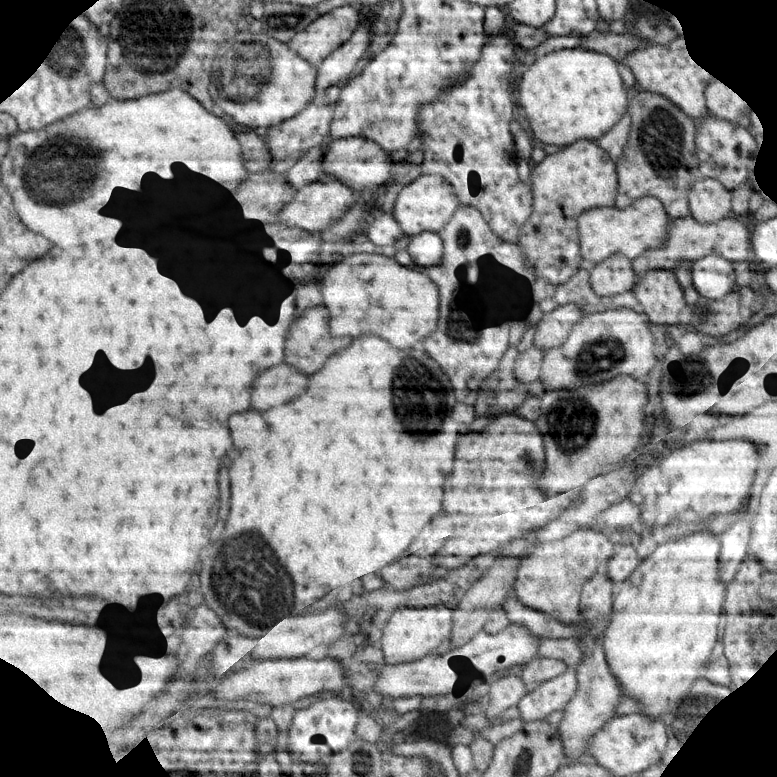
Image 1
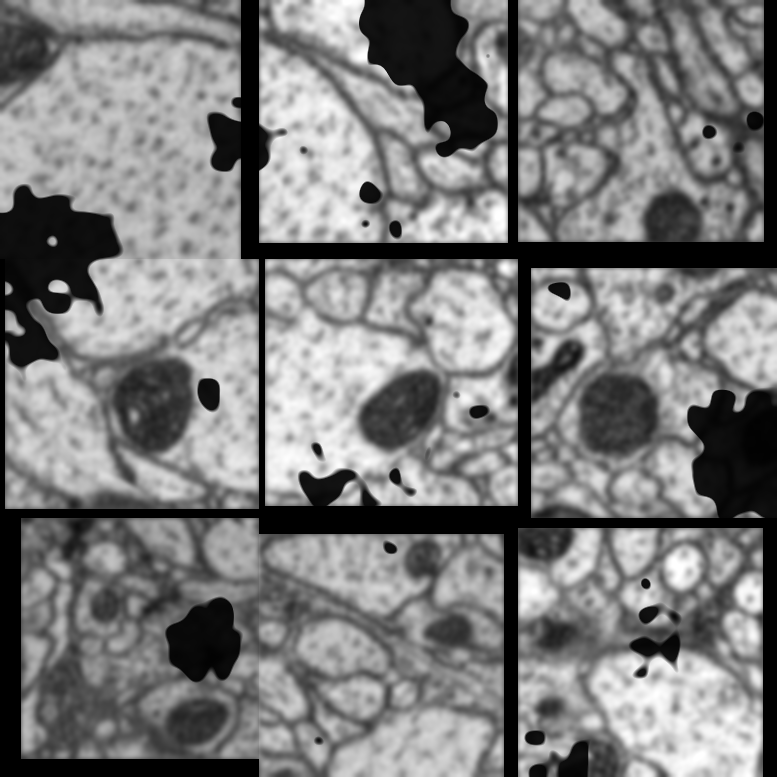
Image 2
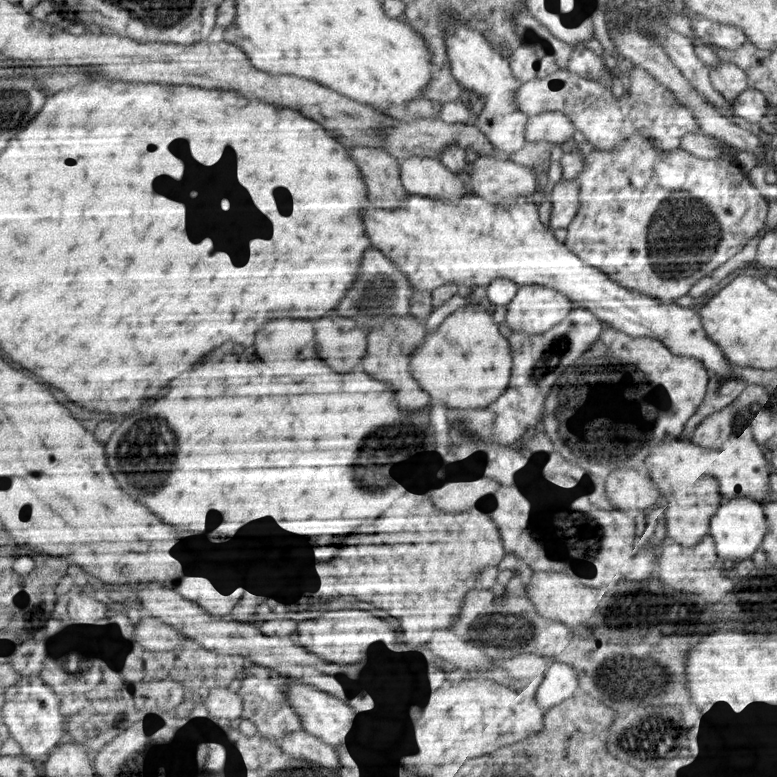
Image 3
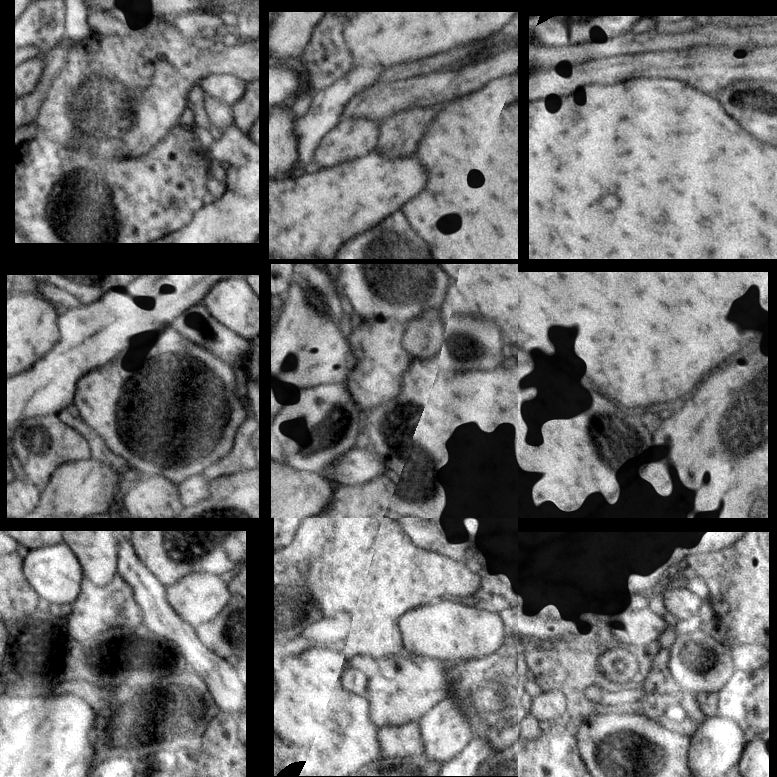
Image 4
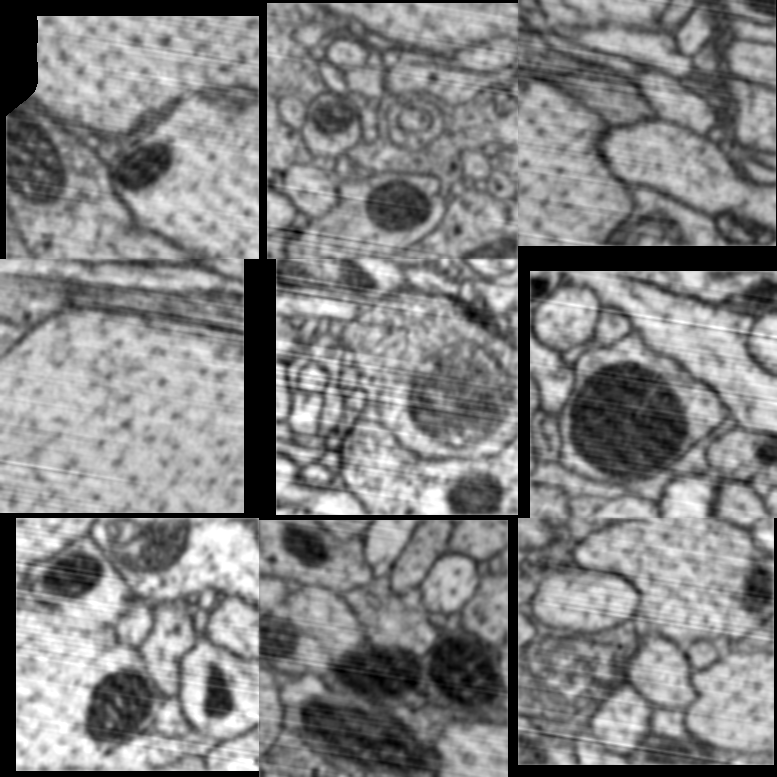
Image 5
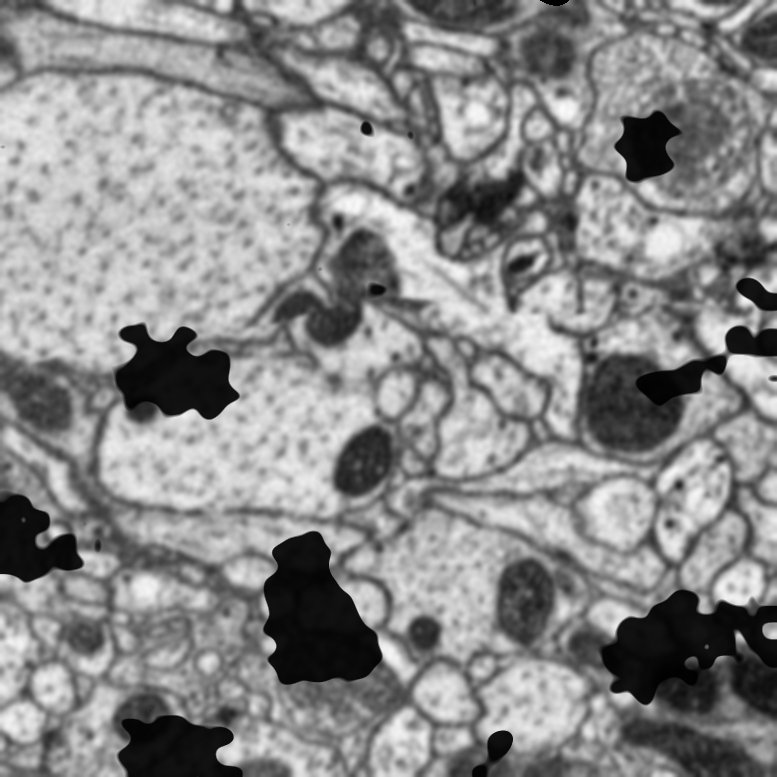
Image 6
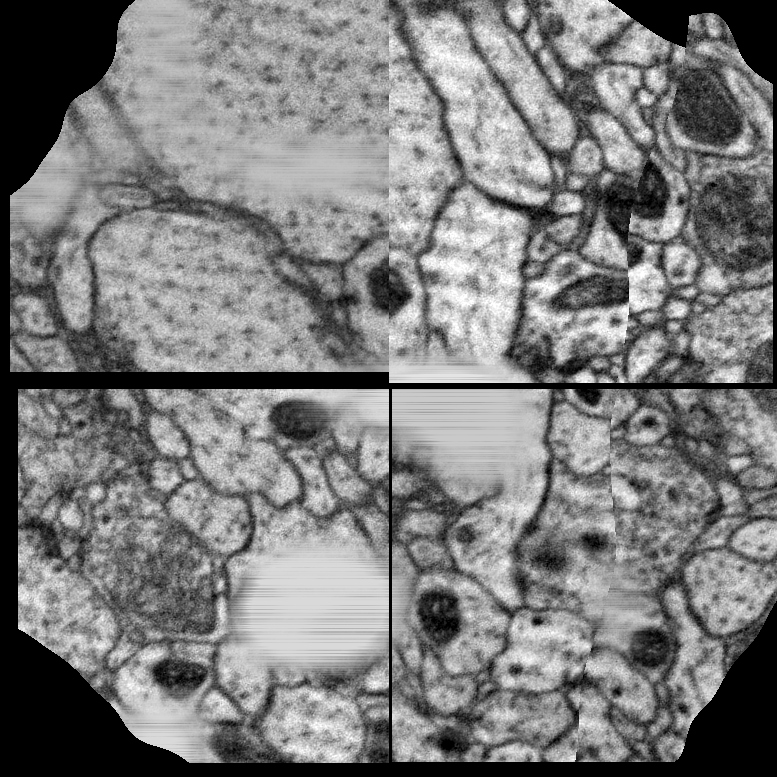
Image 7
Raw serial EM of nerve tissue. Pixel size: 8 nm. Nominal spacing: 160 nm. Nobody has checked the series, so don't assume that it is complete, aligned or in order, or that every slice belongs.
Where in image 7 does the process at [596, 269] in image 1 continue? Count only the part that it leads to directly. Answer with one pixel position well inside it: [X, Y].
[464, 626]

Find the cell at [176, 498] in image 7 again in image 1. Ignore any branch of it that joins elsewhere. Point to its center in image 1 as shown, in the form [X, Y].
[554, 575]

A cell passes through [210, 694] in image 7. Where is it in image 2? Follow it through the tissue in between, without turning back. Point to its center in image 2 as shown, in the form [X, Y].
[339, 729]

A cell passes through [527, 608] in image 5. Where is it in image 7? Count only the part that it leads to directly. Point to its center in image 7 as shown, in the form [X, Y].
[164, 586]

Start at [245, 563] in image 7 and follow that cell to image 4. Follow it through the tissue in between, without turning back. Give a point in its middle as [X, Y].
[362, 548]

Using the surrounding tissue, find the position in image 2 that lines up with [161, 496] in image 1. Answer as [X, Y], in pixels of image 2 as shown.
[166, 279]

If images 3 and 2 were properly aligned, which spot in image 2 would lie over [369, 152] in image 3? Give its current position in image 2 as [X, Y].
[376, 112]

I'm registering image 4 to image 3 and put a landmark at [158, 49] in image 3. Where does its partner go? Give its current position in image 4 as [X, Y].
[583, 49]

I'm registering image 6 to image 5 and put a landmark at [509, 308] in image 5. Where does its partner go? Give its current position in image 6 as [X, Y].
[734, 53]

